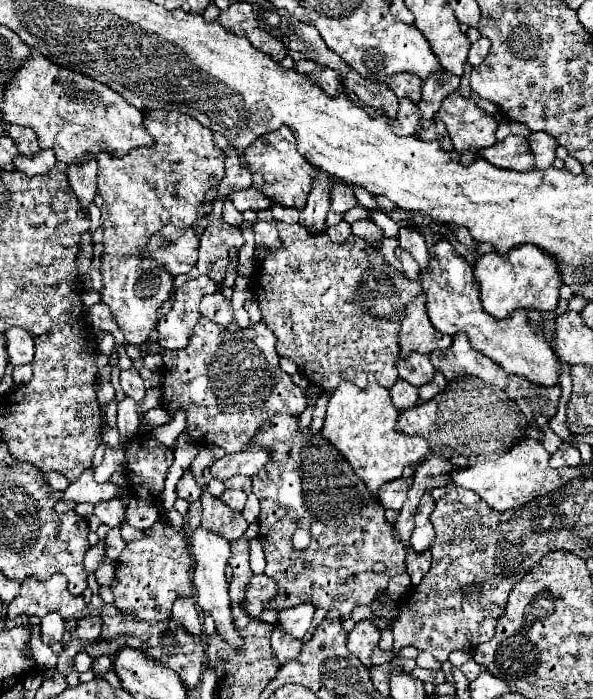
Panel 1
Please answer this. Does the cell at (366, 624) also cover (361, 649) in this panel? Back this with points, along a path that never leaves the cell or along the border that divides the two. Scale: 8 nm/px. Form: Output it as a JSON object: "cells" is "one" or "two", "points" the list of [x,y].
{"cells":"one","points":[[367,638]]}

